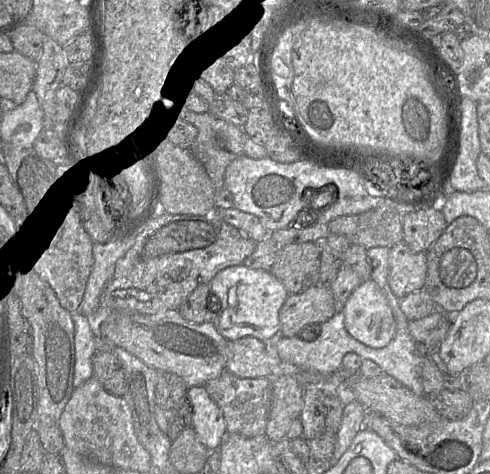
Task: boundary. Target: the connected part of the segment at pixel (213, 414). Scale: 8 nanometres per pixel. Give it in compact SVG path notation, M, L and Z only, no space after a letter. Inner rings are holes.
M204 386L189 387L187 395L193 404L192 428L209 451L218 450L227 435L222 410Z

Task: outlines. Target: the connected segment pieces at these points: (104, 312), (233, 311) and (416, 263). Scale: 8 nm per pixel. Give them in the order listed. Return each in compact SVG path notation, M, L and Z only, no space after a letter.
M100 302L91 317L81 313L72 313L75 348L74 388L94 376L92 357L96 351L96 335L99 335L99 326L102 321L112 313L110 309L101 309Z
M235 265L218 272L209 285L211 311L218 309L213 325L227 341L250 336L271 342L280 335L279 313L289 294L270 271Z
M404 242L390 248L388 284L398 299L424 289L426 276L426 252L413 252Z

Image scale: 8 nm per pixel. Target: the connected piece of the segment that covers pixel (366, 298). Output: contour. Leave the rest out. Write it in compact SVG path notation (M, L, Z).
M372 280L363 281L343 306L344 325L348 333L364 345L379 349L386 347L396 333L396 322L385 293Z

